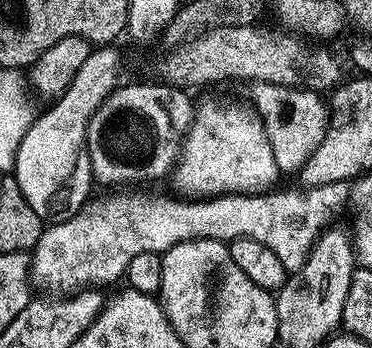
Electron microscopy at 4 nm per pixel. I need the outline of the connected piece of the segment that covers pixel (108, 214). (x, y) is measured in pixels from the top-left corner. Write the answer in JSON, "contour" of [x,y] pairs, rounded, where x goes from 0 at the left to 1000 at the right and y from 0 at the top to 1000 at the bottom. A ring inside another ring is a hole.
{"contour":[[[825,537],[820,543],[798,543],[801,549],[737,549],[723,555],[664,555],[656,560],[613,560],[583,557],[578,566],[522,566],[468,578],[462,572],[425,572],[417,583],[390,583],[382,572],[296,572],[288,583],[253,583],[255,578],[234,580],[231,592],[196,618],[188,629],[177,629],[169,641],[137,641],[121,655],[108,681],[108,693],[94,704],[86,724],[86,790],[94,805],[102,802],[113,813],[126,813],[126,828],[134,830],[274,830],[282,828],[282,813],[306,813],[315,802],[325,805],[344,773],[344,750],[355,750],[355,739],[368,739],[376,727],[419,727],[433,733],[438,721],[462,716],[462,704],[484,704],[508,687],[591,687],[616,693],[642,687],[645,681],[667,681],[677,693],[699,693],[699,704],[715,704],[753,750],[753,761],[769,767],[772,782],[788,784],[804,779],[817,761],[825,733],[833,727],[833,713],[844,707],[844,690],[866,670],[879,649],[876,595],[887,595],[898,583],[890,540],[882,537]]]}

